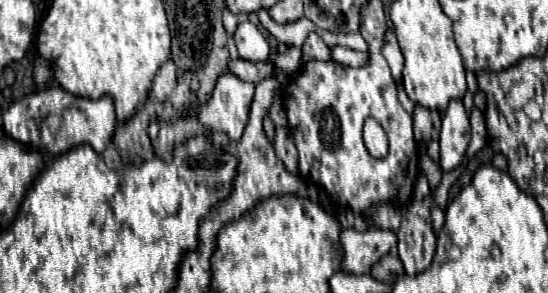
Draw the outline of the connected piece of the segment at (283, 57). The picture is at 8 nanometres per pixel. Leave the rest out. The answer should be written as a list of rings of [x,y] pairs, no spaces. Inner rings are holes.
[[[291,46],[285,54],[271,54],[271,60],[277,64],[279,70],[285,70],[289,76],[295,76],[297,70],[299,70],[299,64],[301,64],[301,50]]]

